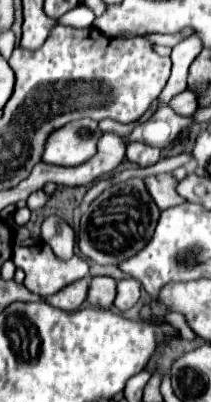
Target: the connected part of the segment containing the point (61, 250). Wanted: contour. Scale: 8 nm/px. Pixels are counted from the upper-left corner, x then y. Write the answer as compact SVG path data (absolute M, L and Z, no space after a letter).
M50 215L42 221L42 231L40 231L40 237L44 233L44 239L52 251L60 257L60 259L70 259L74 255L74 245L76 245L76 235L72 231L72 227L56 217L56 215Z

